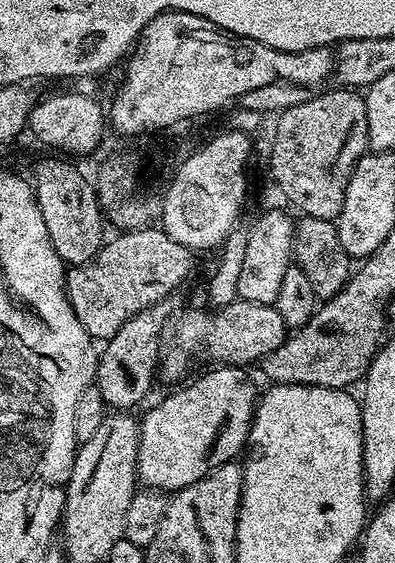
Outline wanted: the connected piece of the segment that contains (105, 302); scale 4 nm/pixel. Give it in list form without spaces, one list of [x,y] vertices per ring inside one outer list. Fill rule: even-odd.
[[[156,225],[140,227],[136,230],[121,230],[109,238],[100,251],[90,261],[69,266],[66,271],[66,290],[68,303],[74,309],[78,321],[82,321],[88,334],[96,341],[107,341],[118,333],[118,329],[130,317],[142,309],[163,303],[171,291],[176,291],[192,275],[197,256],[186,245],[174,241]]]

